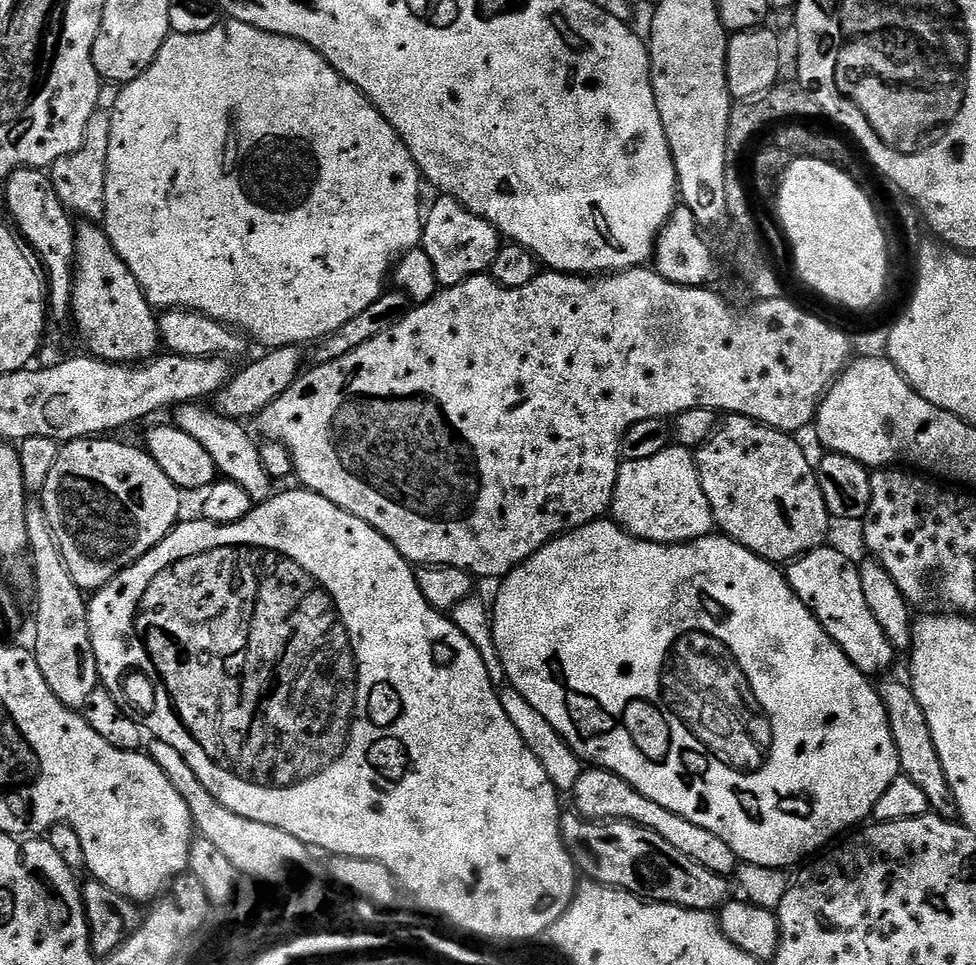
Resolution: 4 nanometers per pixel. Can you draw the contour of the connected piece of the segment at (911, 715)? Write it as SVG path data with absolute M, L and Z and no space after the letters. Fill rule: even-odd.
M881 679L878 684L880 701L888 715L890 734L894 738L894 746L898 750L898 762L901 773L910 778L926 794L929 809L945 820L955 821L958 813L956 799L950 790L950 782L946 778L946 770L942 770L942 762L938 758L938 750L934 746L934 738L930 734L930 726L926 722L926 714L922 714L922 706L918 706L918 698L914 698L911 683L900 680Z

